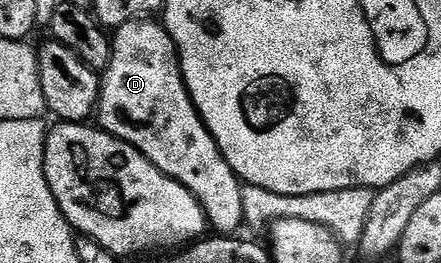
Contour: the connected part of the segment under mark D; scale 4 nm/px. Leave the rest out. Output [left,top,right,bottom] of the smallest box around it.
[99,18,245,233]

